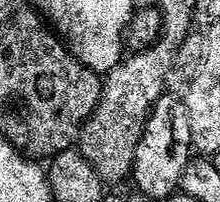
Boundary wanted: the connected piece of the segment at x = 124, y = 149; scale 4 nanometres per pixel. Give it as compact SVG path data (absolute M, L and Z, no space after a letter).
M176 18L169 24L169 28L163 28L163 33L150 48L128 55L112 72L106 73L103 96L100 97L95 112L79 131L77 148L108 185L119 184L126 176L128 179L132 175L143 126L151 114L151 107L164 95L167 71L170 70L179 47L186 42L190 28L189 21Z

